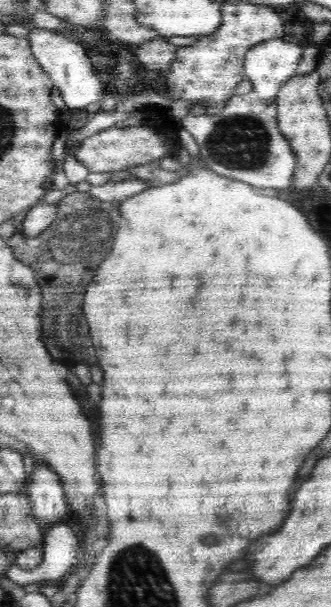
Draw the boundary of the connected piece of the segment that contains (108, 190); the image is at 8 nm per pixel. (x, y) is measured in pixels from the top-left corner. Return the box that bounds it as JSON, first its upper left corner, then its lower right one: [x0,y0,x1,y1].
[89,178,152,201]

